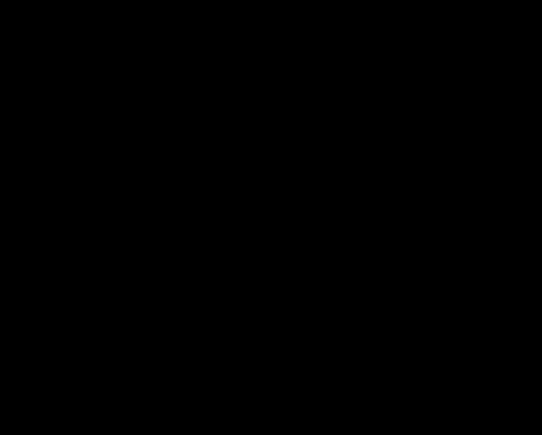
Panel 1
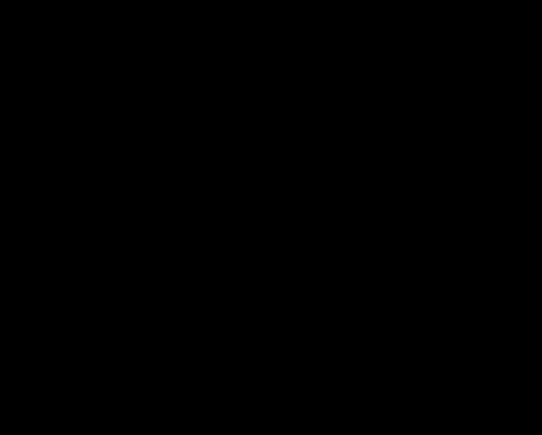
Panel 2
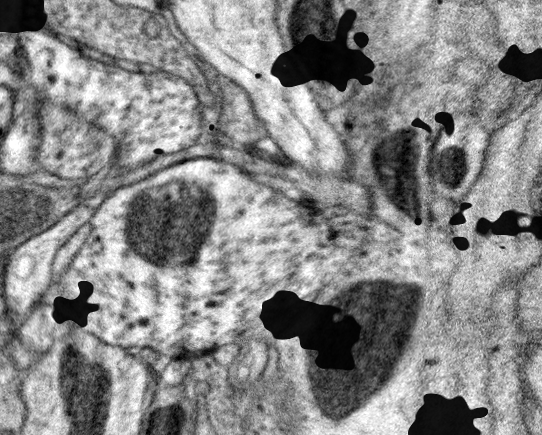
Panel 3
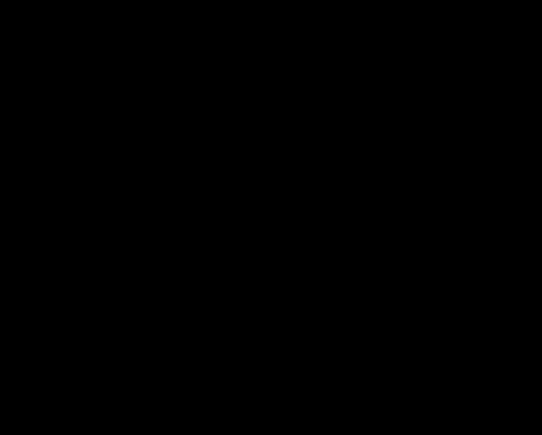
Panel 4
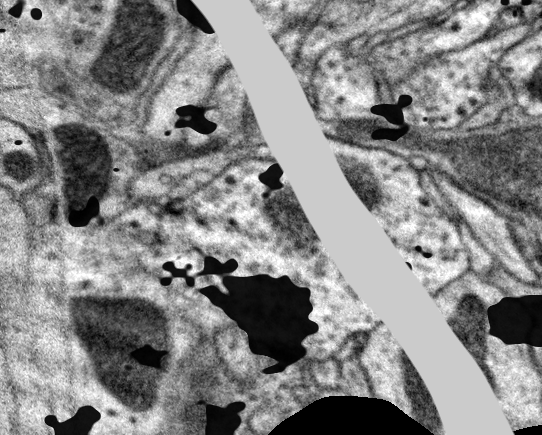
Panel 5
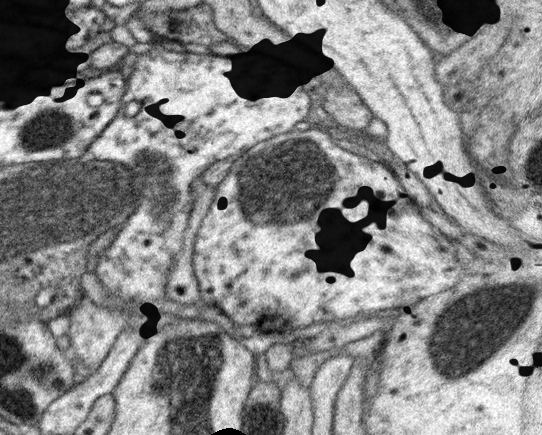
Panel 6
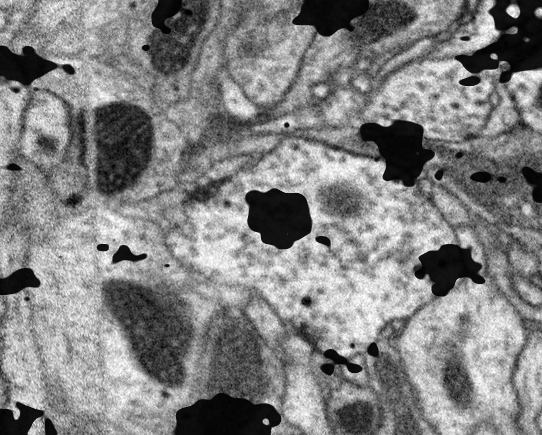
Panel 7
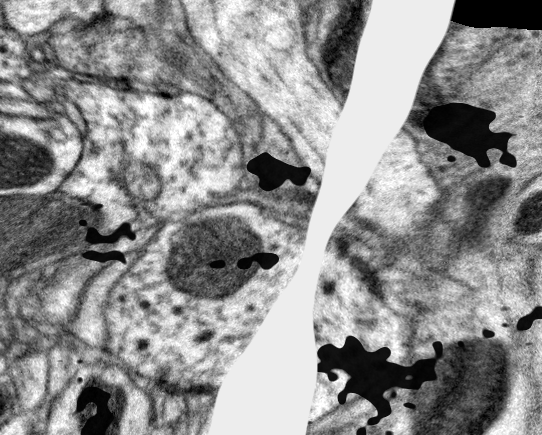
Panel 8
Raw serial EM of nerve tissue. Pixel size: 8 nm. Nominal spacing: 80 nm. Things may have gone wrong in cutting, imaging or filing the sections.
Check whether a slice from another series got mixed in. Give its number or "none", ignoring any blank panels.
none

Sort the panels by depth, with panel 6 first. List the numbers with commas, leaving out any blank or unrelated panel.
6, 8, 3, 5, 7

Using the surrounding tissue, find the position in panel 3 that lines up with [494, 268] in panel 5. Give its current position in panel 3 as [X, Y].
[33, 315]

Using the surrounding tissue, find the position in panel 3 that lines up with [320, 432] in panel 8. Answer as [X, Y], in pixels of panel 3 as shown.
[231, 352]

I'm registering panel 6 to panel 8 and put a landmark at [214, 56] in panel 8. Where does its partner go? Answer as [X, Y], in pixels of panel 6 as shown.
[279, 23]

